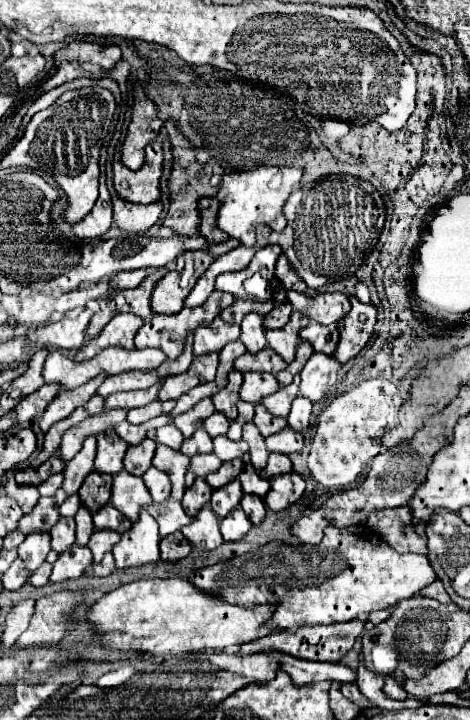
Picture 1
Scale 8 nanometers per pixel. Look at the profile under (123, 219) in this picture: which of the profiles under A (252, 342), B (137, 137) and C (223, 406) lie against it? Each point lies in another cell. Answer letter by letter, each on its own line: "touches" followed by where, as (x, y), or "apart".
A: apart
B: apart
C: apart

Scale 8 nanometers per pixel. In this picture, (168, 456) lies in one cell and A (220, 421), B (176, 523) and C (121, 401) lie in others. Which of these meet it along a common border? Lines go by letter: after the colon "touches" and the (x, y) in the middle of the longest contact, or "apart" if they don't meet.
A: apart
B: touches (175, 499)
C: apart

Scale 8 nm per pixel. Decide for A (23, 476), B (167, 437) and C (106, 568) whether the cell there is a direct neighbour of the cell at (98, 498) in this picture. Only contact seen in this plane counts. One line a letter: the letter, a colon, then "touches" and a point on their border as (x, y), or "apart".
A: apart
B: apart
C: apart

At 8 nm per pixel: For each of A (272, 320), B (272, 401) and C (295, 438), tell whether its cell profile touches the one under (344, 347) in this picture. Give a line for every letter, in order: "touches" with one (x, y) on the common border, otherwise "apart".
A: apart
B: apart
C: apart

